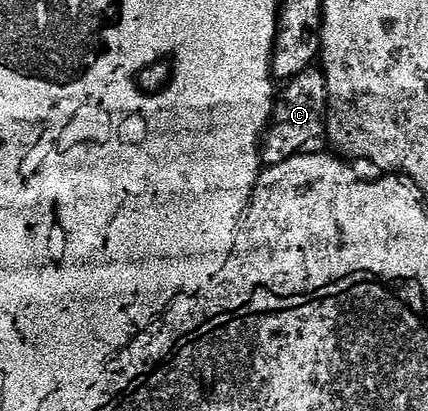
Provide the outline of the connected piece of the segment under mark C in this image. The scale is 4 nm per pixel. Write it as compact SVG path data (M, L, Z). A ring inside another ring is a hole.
M317 66L309 67L294 79L289 80L275 98L274 111L270 114L270 124L262 135L258 158L263 168L275 167L292 157L303 154L309 143L326 135L326 117L330 109L330 94L326 84L326 74Z

